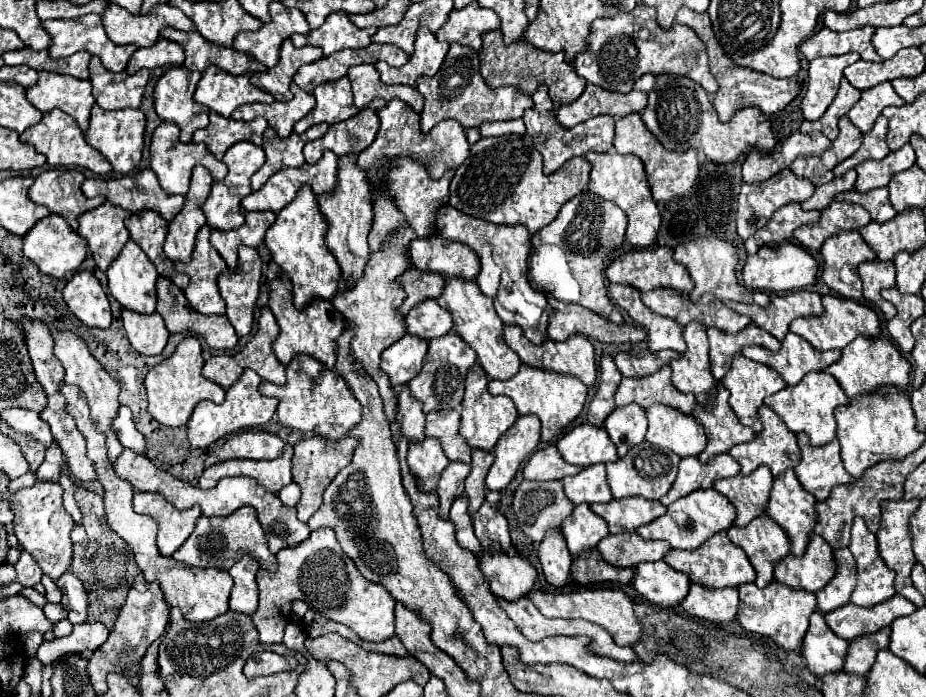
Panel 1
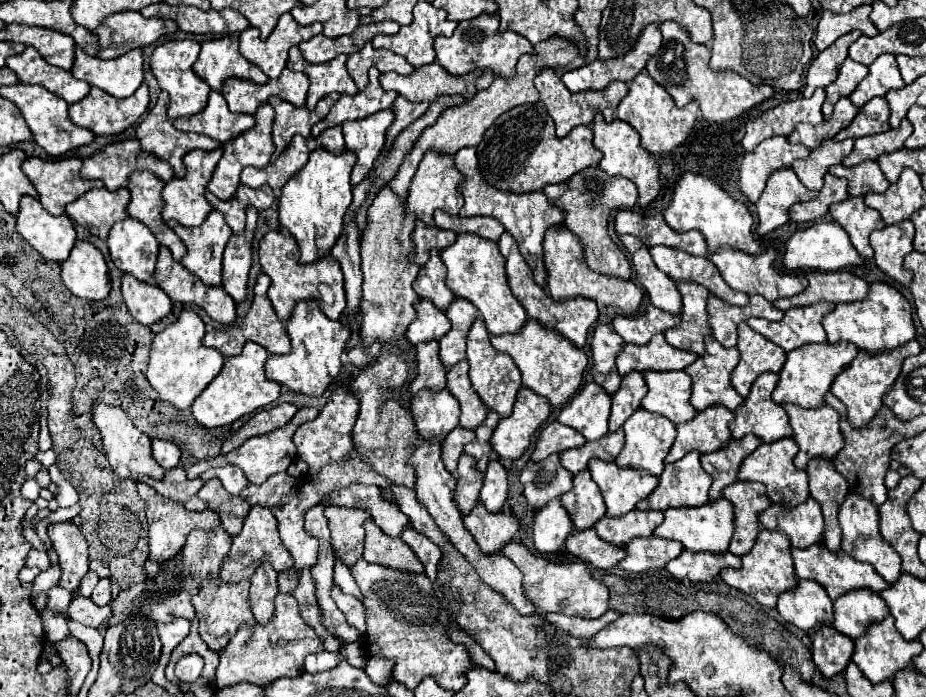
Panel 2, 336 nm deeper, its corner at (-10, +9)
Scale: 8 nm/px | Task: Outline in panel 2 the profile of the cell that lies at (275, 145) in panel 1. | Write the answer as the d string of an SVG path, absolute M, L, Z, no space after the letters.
M341 95L323 97L313 111L307 111L305 107L295 107L279 97L271 97L267 101L275 109L275 121L273 121L273 133L271 133L275 151L271 157L279 157L279 153L289 145L293 135L309 137L315 121L321 121L329 113L329 109L337 103L339 97Z

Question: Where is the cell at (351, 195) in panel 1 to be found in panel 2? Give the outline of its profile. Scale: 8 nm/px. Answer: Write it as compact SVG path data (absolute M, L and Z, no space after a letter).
M393 109L377 111L365 119L359 121L345 121L343 123L343 135L345 135L345 149L355 151L357 163L351 173L351 185L359 185L371 167L375 165L375 159L379 151L385 145L385 131L387 125L393 123Z

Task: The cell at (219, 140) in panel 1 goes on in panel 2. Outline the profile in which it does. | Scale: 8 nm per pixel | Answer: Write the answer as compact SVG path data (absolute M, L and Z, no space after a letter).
M211 91L209 103L203 111L199 111L191 117L175 119L173 125L179 131L201 133L201 135L207 135L207 137L211 137L223 145L229 139L237 137L239 133L251 129L255 125L255 117L229 111L225 97L219 91Z

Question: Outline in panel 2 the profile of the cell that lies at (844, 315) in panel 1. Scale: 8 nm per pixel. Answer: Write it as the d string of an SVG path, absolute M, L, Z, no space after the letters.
M811 271L807 275L807 289L793 297L777 299L773 305L781 311L787 311L791 307L805 307L809 303L817 301L831 301L831 303L851 303L851 301L863 301L869 291L869 283L853 273L837 271L837 273L819 273Z

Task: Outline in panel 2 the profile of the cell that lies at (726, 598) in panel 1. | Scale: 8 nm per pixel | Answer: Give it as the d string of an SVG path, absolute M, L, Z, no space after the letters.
M683 551L677 559L669 561L665 569L679 581L715 581L723 567L741 567L741 557L727 551L727 555L711 555L707 551Z

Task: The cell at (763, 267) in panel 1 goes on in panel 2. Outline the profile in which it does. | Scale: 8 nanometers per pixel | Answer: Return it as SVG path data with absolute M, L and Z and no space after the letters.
M821 221L815 223L803 231L797 231L785 245L785 255L783 255L783 265L789 271L841 271L845 267L855 267L863 265L867 259L863 259L851 241L847 239L847 231L839 227L835 221Z

